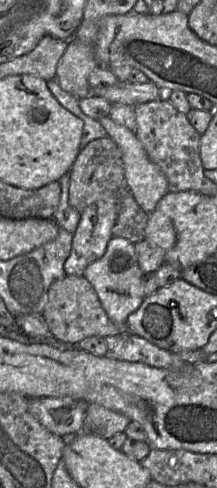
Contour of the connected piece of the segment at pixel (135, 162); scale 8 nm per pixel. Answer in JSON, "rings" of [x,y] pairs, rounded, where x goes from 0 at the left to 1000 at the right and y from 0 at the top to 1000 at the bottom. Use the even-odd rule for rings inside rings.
{"rings":[[[502,238],[456,242],[447,248],[484,264],[493,279],[535,293],[558,311],[581,385],[599,391],[645,426],[677,439],[696,436],[728,412],[779,393],[760,359],[719,336],[691,330],[618,270],[535,254]]]}

